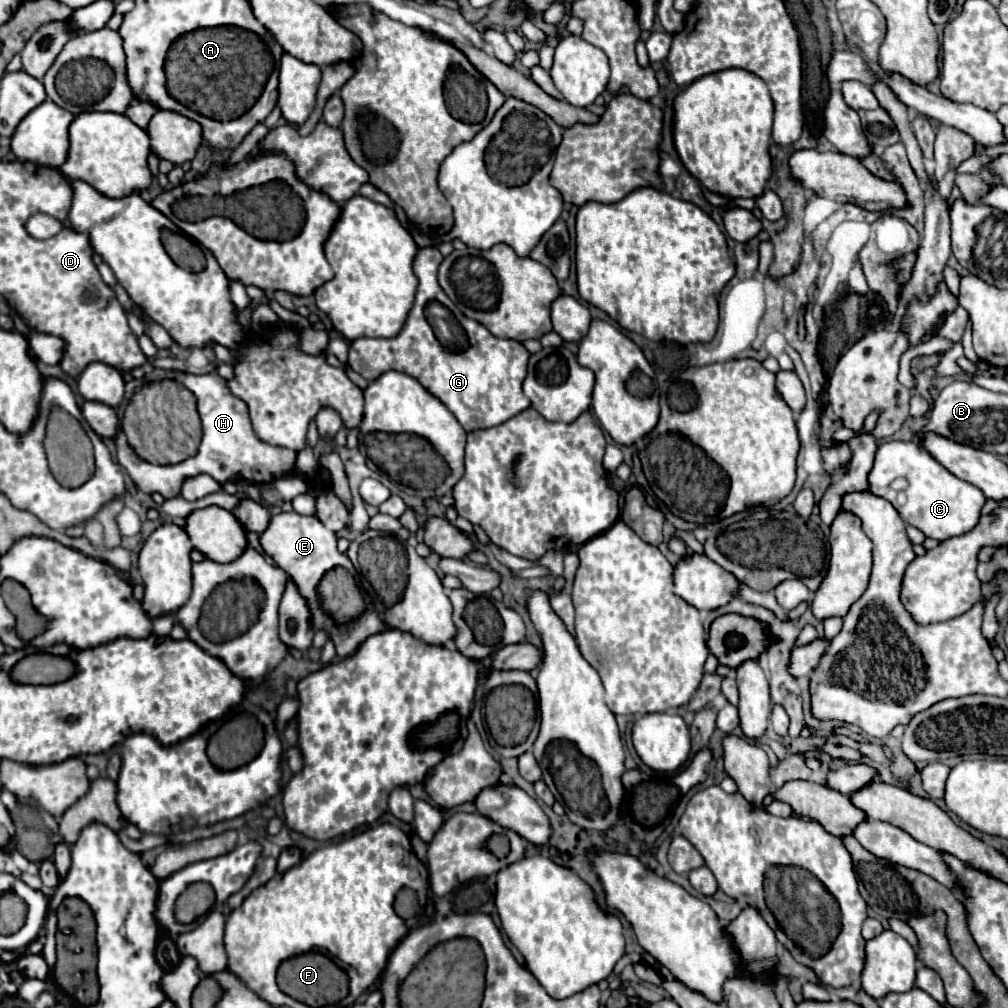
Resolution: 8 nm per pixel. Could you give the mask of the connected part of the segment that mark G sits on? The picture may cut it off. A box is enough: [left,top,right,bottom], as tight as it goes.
[348,247,531,433]

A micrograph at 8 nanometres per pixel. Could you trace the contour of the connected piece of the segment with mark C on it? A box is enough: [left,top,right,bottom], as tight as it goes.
[869,441,987,541]

